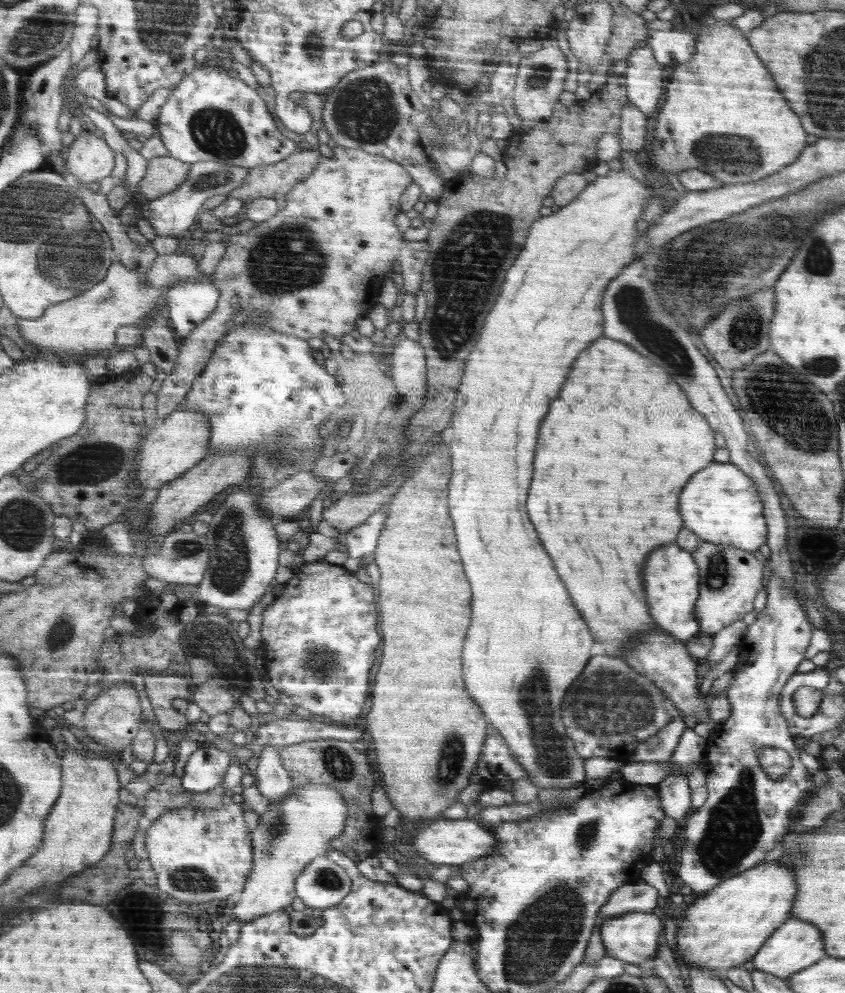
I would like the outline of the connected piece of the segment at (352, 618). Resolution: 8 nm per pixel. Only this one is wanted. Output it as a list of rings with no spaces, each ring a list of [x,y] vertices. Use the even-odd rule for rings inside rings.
[[[328,562],[303,563],[293,570],[293,576],[283,586],[282,595],[275,597],[262,615],[261,644],[264,646],[264,668],[270,684],[289,696],[296,706],[301,706],[322,716],[327,722],[346,722],[360,716],[366,694],[368,674],[376,660],[376,646],[380,634],[376,632],[378,614],[374,590],[360,582],[356,574]]]

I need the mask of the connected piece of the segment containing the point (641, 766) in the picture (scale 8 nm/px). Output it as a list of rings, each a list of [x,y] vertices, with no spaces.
[[[668,761],[626,762],[620,768],[620,774],[625,781],[642,785],[660,785],[671,773],[680,772],[684,777],[692,775],[697,770],[697,761],[689,766],[677,766]]]

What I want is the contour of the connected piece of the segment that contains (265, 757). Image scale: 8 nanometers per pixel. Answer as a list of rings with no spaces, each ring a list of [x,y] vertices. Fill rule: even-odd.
[[[276,747],[259,749],[254,766],[250,768],[255,776],[254,785],[269,804],[280,804],[291,790],[292,780],[283,770],[278,750]]]

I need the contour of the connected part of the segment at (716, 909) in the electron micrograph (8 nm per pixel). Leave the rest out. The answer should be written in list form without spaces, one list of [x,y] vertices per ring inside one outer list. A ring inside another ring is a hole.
[[[769,856],[756,867],[742,871],[694,901],[678,924],[676,941],[682,960],[690,967],[706,967],[724,973],[743,965],[768,938],[787,922],[796,898],[796,878],[788,864]]]

